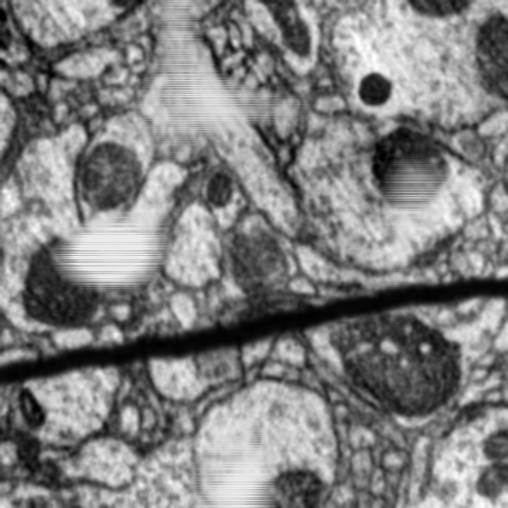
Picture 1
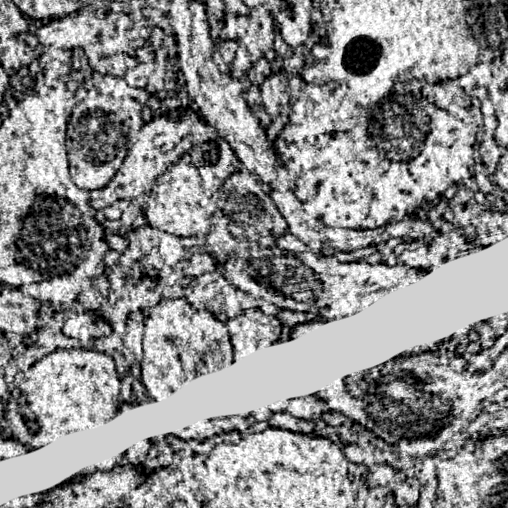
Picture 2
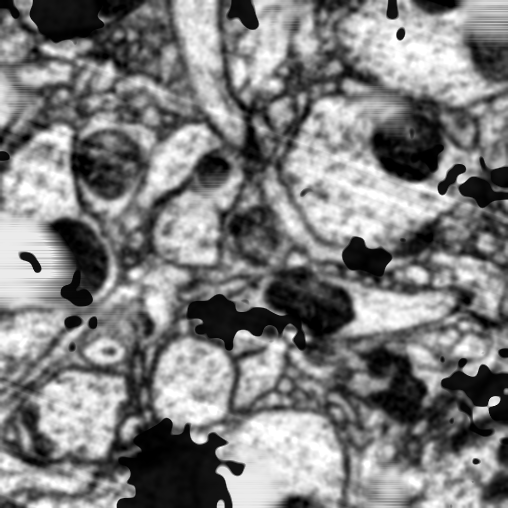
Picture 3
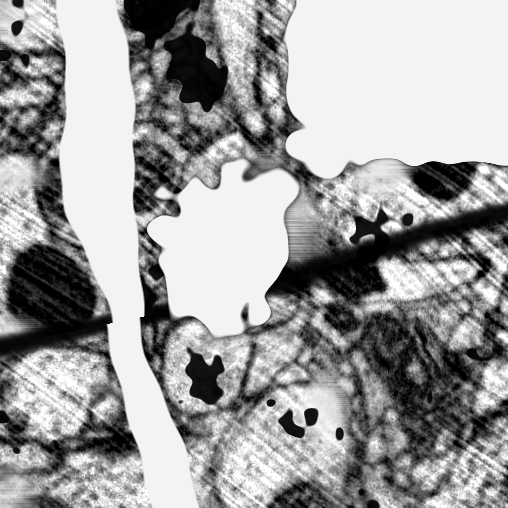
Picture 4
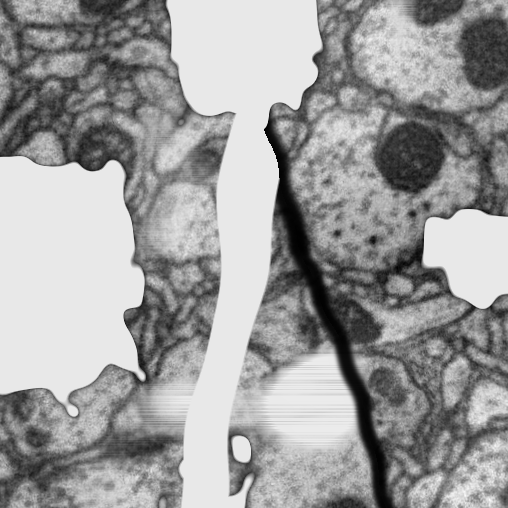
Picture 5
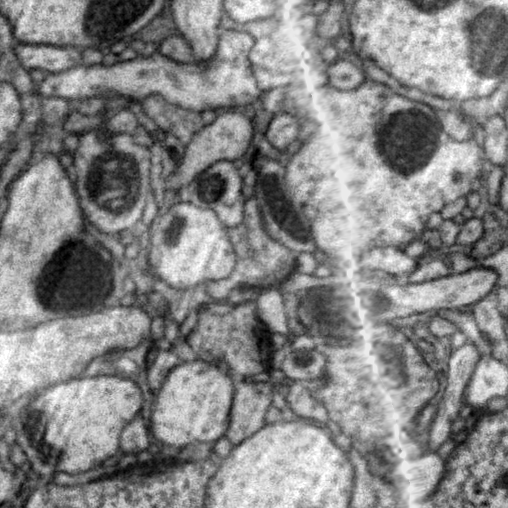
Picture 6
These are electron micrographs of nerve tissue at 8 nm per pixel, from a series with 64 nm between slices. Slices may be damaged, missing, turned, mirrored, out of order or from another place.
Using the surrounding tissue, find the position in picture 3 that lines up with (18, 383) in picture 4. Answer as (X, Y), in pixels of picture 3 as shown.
(45, 407)

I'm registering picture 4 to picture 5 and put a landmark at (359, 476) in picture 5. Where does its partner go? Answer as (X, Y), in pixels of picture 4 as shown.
(320, 461)

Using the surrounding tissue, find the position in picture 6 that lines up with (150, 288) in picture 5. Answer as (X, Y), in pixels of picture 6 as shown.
(149, 307)

